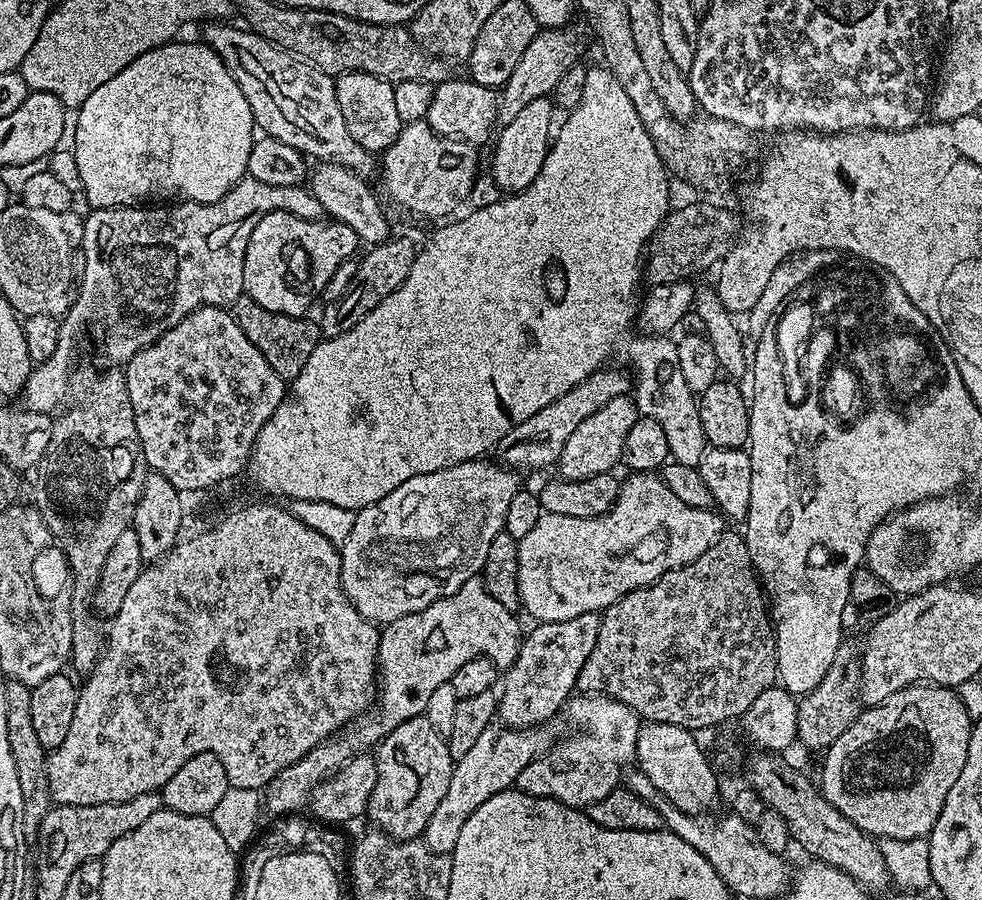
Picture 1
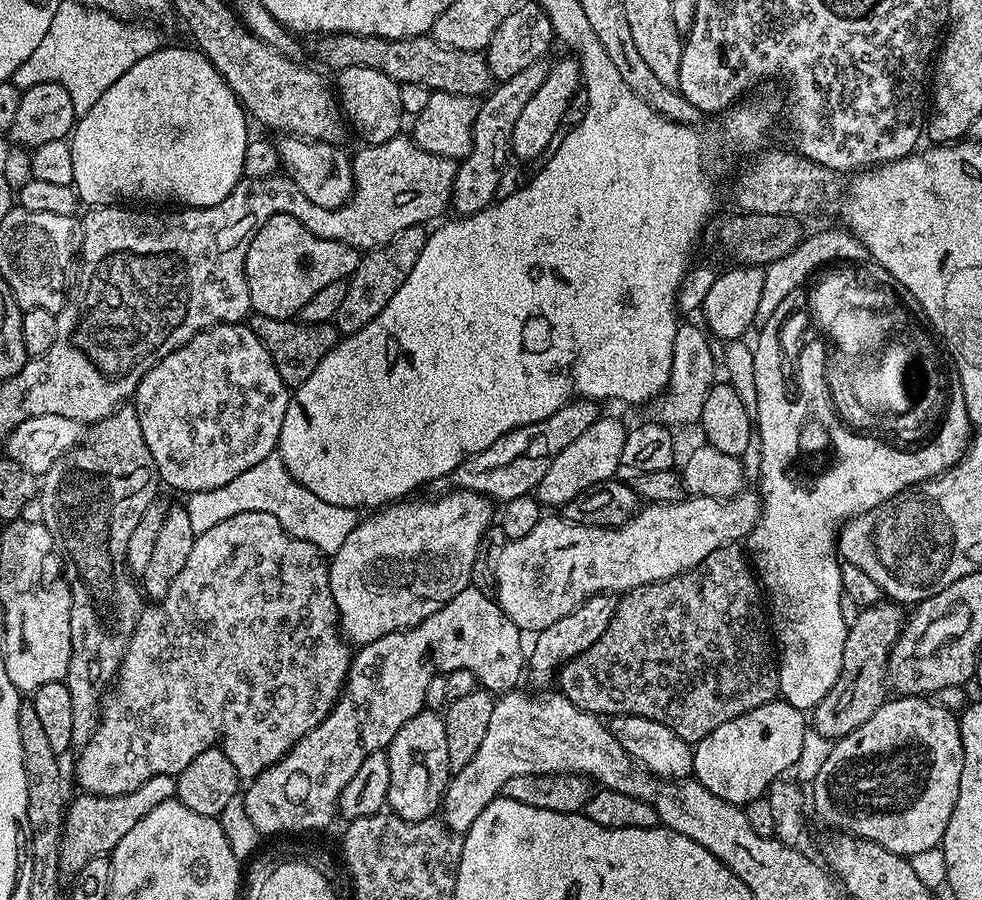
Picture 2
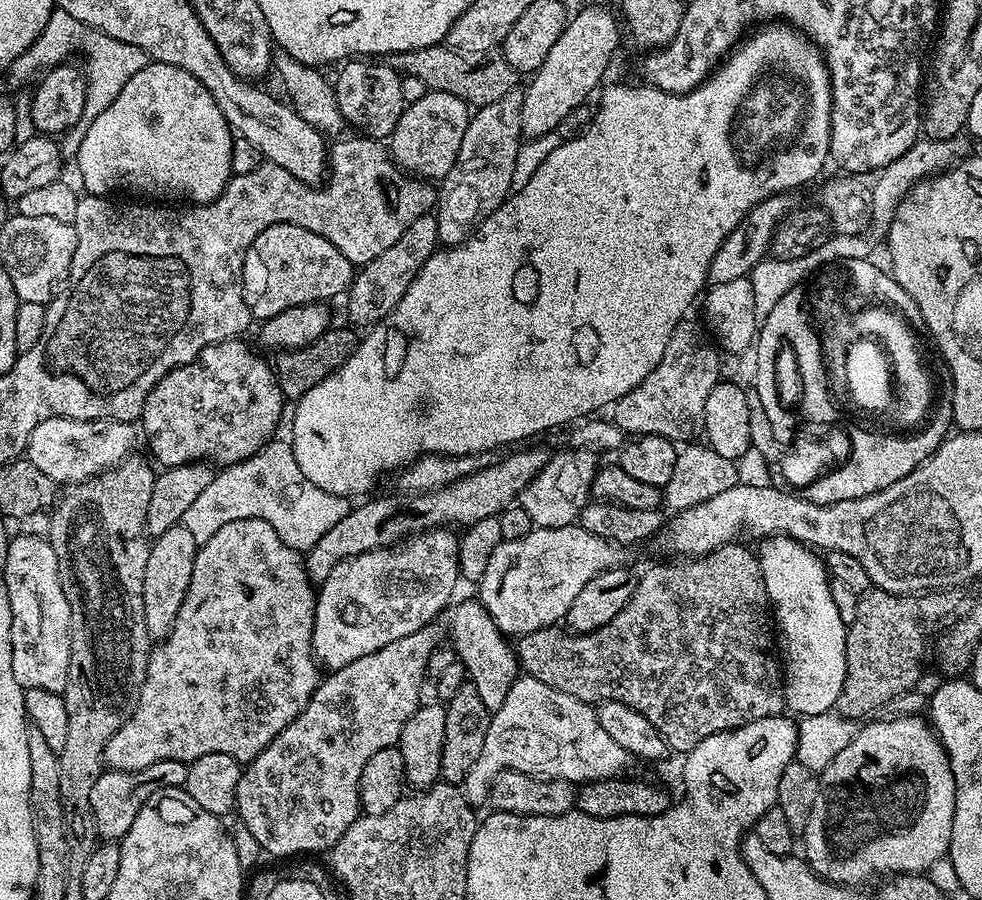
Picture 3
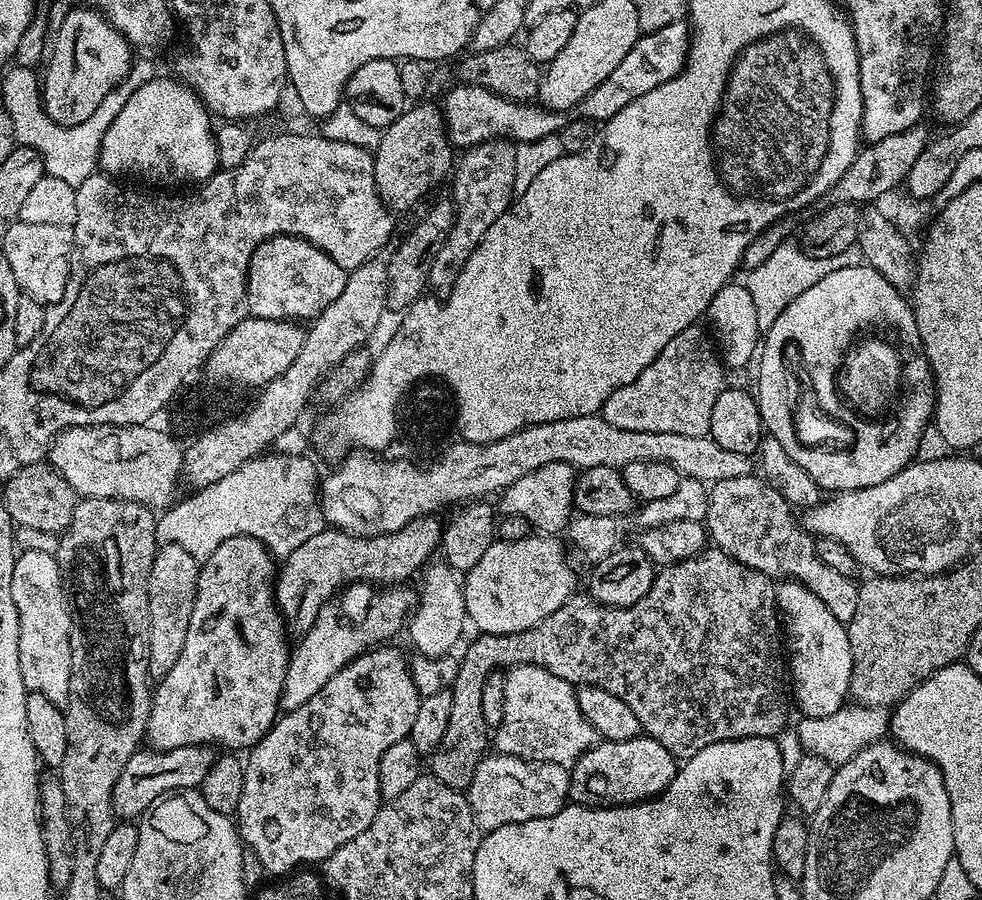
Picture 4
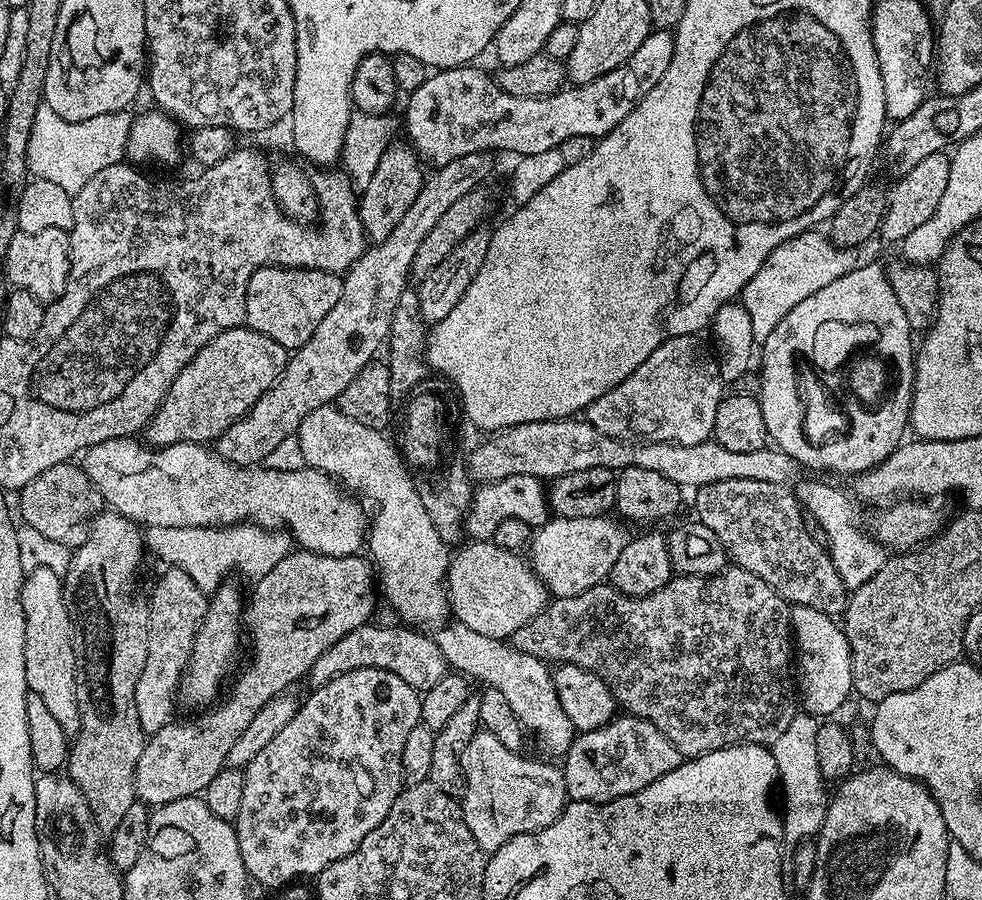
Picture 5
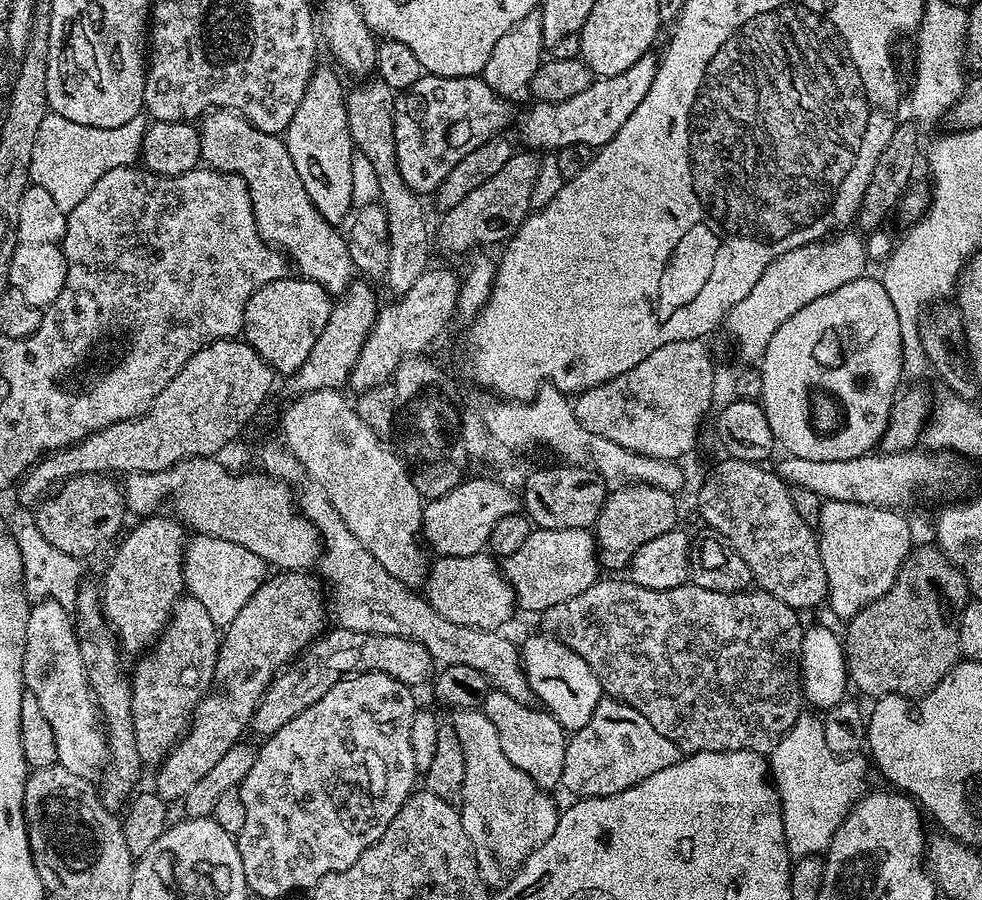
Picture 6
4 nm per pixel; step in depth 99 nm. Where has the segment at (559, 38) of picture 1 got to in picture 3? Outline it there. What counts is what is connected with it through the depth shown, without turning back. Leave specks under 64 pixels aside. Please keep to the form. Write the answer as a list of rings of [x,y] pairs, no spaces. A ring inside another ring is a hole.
[[[514,87],[502,94],[498,102],[490,102],[471,113],[458,158],[454,166],[450,166],[450,174],[446,174],[438,184],[438,211],[435,218],[441,245],[463,244],[483,220],[490,218],[494,210],[503,206],[513,191],[517,183],[516,163],[520,160],[522,143],[520,127],[523,101],[523,91]]]

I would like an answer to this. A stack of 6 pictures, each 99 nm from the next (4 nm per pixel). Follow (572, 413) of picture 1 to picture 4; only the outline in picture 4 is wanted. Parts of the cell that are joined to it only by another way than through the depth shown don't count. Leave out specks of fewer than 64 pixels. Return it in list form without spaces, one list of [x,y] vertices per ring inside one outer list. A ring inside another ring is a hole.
[[[432,514],[419,516],[396,532],[381,536],[352,536],[339,528],[325,526],[289,556],[283,557],[279,565],[276,605],[285,621],[303,634],[318,618],[320,609],[350,584],[371,582],[376,586],[396,586],[408,582],[433,559],[432,551],[437,551],[442,524],[436,519]]]

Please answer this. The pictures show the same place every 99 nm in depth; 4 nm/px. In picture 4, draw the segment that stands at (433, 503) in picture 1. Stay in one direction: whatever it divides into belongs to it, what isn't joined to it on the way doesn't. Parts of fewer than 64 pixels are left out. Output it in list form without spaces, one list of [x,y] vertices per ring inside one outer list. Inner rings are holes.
[[[357,582],[343,589],[339,600],[340,604],[329,602],[320,609],[318,618],[299,637],[300,645],[291,649],[280,699],[284,712],[293,712],[298,710],[298,706],[310,702],[310,698],[314,698],[314,694],[318,694],[318,690],[338,674],[338,670],[358,659],[363,652],[391,641],[388,639],[399,632],[401,635],[414,608],[414,592],[408,586],[388,586],[377,590],[371,583]]]

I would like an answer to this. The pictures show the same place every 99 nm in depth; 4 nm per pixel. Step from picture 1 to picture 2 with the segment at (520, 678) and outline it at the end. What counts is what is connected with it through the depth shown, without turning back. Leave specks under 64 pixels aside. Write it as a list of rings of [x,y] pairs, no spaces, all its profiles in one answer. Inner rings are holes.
[[[599,592],[588,596],[580,603],[579,608],[566,614],[566,618],[558,618],[554,626],[546,626],[546,630],[535,633],[533,644],[530,644],[530,651],[526,656],[526,680],[533,684],[531,687],[536,690],[544,690],[548,684],[557,679],[559,670],[563,664],[574,659],[582,650],[590,650],[602,634],[606,634],[606,626],[610,626],[610,618],[616,613],[617,597],[610,592]]]

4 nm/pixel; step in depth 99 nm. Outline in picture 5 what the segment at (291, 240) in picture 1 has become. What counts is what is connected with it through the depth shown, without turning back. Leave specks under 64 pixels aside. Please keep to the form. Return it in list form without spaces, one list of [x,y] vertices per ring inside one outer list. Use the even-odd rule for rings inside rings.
[[[259,268],[246,286],[244,324],[266,334],[266,338],[274,338],[283,348],[295,350],[310,342],[310,334],[334,310],[338,298],[342,298],[343,285],[337,273],[317,268]]]

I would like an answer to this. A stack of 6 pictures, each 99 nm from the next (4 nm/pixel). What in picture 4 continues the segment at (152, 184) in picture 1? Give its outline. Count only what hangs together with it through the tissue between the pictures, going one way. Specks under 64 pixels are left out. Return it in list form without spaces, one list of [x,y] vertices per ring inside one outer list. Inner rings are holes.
[[[163,74],[148,80],[126,102],[118,112],[118,118],[110,124],[110,130],[102,138],[99,167],[113,178],[124,176],[148,176],[152,184],[172,184],[175,180],[210,179],[218,171],[216,159],[216,133],[214,120],[208,107],[200,101],[193,89],[179,79],[167,80]]]

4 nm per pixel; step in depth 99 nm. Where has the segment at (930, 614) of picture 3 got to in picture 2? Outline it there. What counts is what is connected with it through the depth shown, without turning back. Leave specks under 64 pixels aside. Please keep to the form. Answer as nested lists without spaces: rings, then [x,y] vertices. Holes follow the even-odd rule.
[[[881,602],[869,608],[861,608],[854,626],[848,627],[838,682],[834,682],[834,686],[830,686],[830,694],[826,694],[826,698],[822,698],[822,702],[811,709],[810,724],[818,734],[831,742],[838,741],[846,734],[858,730],[866,718],[874,715],[874,710],[884,705],[890,692],[886,683],[888,656],[898,642],[905,619],[901,605],[895,602]]]

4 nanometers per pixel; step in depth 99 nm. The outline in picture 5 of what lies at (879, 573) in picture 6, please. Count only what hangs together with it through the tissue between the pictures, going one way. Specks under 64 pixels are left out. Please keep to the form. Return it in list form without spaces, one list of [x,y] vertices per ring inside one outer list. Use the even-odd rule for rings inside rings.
[[[800,478],[795,481],[794,493],[800,503],[801,509],[807,515],[818,518],[818,526],[826,530],[826,549],[838,575],[842,578],[845,586],[851,590],[862,586],[862,582],[870,582],[878,570],[882,570],[886,559],[884,545],[876,541],[876,537],[860,529],[860,520],[856,517],[857,505],[850,499],[849,493],[827,484],[824,480],[804,480]]]

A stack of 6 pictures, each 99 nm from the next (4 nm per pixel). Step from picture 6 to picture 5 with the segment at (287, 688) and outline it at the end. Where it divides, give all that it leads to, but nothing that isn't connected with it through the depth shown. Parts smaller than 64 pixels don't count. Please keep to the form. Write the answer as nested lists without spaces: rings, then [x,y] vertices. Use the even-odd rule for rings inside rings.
[[[369,622],[358,626],[358,630],[350,630],[318,662],[314,662],[310,673],[310,680],[313,685],[319,686],[338,678],[342,672],[350,670],[362,670],[363,668],[381,668],[390,670],[406,682],[406,686],[415,688],[417,692],[423,694],[430,690],[430,686],[435,686],[442,677],[450,671],[450,665],[442,654],[438,642],[424,630],[417,630],[412,626],[399,626],[391,628],[388,624],[376,624]]]

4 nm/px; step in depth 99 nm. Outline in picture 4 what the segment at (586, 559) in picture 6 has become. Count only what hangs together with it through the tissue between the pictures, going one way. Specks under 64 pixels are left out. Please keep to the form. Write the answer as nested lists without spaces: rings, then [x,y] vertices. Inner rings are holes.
[[[681,479],[678,490],[667,498],[654,498],[641,503],[631,514],[626,516],[585,516],[573,515],[567,529],[566,536],[572,539],[572,544],[589,560],[589,565],[595,565],[602,558],[609,556],[625,543],[627,532],[666,526],[666,522],[694,522],[703,521],[707,514],[709,485],[703,480]]]

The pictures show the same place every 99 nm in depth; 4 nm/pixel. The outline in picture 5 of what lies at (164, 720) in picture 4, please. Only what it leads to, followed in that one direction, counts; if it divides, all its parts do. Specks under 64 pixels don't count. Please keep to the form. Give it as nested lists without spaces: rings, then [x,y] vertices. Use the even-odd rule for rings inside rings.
[[[224,582],[211,593],[204,621],[200,624],[198,634],[194,638],[194,650],[190,654],[190,662],[186,666],[184,677],[180,680],[179,703],[196,708],[192,710],[204,710],[217,703],[226,681],[233,675],[232,667],[235,666],[236,655],[240,652],[242,617],[246,612],[246,604],[242,596],[240,600],[239,590],[230,583]],[[224,679],[226,679],[225,684]],[[220,687],[222,687],[221,692]]]

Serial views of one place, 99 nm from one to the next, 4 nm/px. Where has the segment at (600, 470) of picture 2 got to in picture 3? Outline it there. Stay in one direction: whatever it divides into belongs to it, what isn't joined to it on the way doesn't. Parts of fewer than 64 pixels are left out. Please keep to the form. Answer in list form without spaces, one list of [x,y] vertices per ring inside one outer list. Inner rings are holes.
[[[567,450],[549,455],[546,466],[522,490],[518,507],[530,514],[537,528],[561,528],[579,521],[580,511],[590,502],[594,474],[598,467],[597,453],[591,450]]]

